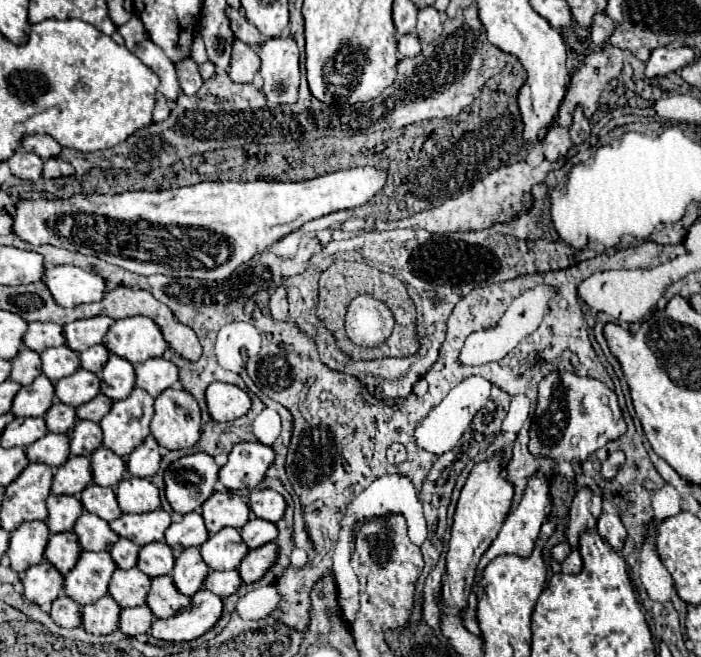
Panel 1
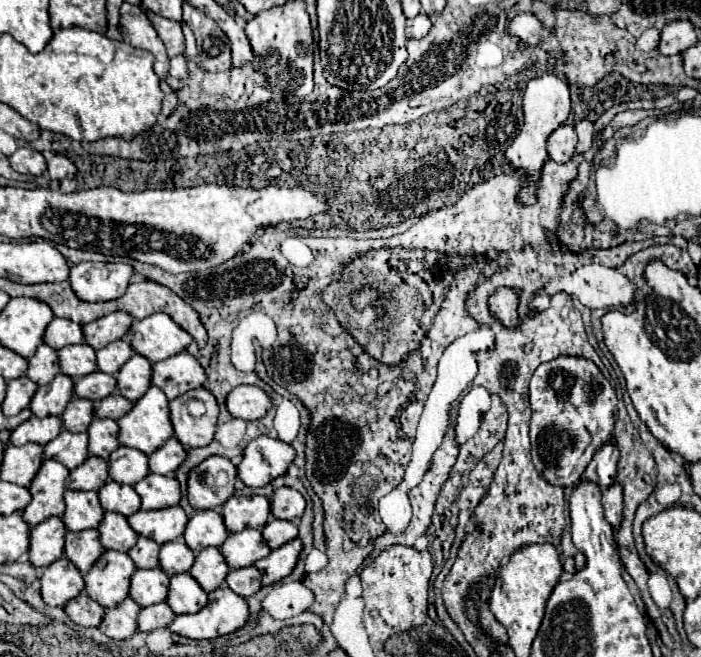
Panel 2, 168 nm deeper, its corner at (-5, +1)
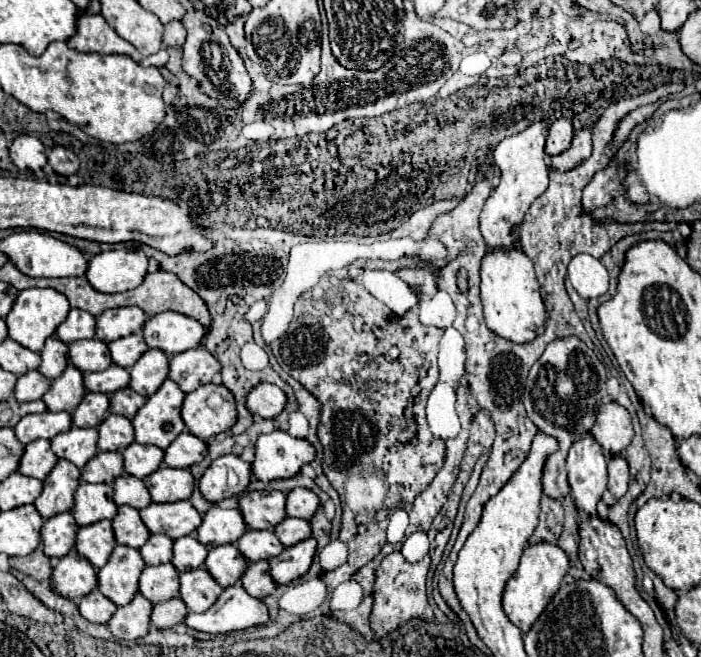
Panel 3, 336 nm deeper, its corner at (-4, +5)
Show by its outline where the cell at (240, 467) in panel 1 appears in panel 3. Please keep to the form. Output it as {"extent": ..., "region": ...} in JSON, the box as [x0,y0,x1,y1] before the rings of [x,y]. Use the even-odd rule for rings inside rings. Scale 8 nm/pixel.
{"extent":[251,429,315,481],"region":[[[275,429],[257,439],[251,471],[259,481],[287,479],[297,475],[301,465],[311,463],[313,457],[315,449],[311,443]]]}

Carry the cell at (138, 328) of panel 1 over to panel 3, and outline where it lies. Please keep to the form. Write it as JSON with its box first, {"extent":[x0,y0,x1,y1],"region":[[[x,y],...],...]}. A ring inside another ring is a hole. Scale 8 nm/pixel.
{"extent":[143,311,205,357],"region":[[[175,311],[153,315],[143,325],[143,339],[147,347],[161,349],[169,357],[201,345],[203,337],[205,329],[201,327],[201,323]]]}

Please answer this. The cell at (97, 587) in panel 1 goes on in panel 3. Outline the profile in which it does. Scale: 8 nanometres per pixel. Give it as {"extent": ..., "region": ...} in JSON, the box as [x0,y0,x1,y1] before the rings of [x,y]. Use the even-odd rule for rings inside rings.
{"extent":[97,545,145,605],"region":[[[115,545],[105,567],[97,571],[97,589],[115,605],[127,605],[139,591],[137,581],[145,563],[137,549]]]}

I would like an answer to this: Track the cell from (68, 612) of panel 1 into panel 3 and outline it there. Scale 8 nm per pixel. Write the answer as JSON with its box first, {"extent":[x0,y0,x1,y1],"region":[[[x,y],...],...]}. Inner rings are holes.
{"extent":[77,589,117,623],"region":[[[93,589],[77,603],[77,609],[79,609],[81,617],[85,617],[91,623],[107,623],[117,607],[105,595],[101,595],[97,589]]]}

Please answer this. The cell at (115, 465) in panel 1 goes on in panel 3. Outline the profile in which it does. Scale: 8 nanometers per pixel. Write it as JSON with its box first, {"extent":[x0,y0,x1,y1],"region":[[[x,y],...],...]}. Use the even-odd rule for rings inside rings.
{"extent":[121,443,163,479],"region":[[[131,443],[121,455],[123,455],[125,473],[139,479],[151,475],[163,463],[163,451],[155,445]]]}

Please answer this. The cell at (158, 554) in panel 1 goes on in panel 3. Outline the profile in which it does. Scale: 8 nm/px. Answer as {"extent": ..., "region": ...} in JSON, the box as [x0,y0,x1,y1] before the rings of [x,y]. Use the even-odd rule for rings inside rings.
{"extent":[173,535,207,571],"region":[[[185,535],[173,541],[173,567],[177,571],[187,571],[187,569],[197,569],[203,565],[207,557],[207,547],[203,547],[195,535]]]}

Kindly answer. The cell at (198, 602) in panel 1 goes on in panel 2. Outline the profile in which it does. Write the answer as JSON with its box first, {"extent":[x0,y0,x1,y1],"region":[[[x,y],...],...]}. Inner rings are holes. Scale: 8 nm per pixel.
{"extent":[170,587,250,639],"region":[[[230,587],[208,593],[208,605],[194,615],[176,615],[170,631],[190,639],[214,639],[244,627],[250,619],[248,603]]]}

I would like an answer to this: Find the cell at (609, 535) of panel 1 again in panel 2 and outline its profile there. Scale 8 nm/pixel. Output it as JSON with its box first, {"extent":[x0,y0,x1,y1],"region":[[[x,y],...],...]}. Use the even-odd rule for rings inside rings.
{"extent":[602,481,622,529],"region":[[[614,481],[610,487],[602,491],[602,505],[604,505],[606,521],[614,529],[618,529],[622,521],[622,485],[620,483]]]}

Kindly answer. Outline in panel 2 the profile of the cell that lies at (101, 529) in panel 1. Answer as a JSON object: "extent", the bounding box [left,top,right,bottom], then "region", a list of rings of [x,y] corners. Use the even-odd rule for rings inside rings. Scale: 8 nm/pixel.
{"extent":[98,513,138,551],"region":[[[106,513],[104,521],[98,525],[98,531],[104,549],[128,551],[138,541],[138,533],[128,525],[128,519],[122,513]]]}

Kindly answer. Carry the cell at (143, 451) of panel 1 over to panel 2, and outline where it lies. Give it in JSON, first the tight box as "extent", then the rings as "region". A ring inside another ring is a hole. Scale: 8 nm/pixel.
{"extent":[150,437,186,475],"region":[[[172,437],[164,447],[150,455],[150,471],[158,475],[168,475],[176,471],[186,461],[186,449],[180,445],[176,437]]]}

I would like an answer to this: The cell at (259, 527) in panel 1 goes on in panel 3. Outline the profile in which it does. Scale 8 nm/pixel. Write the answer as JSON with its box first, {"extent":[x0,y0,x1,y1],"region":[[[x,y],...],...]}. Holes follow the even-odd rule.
{"extent":[275,517,311,547],"region":[[[285,517],[275,529],[275,535],[279,537],[279,541],[289,547],[289,545],[295,545],[303,539],[307,539],[311,535],[311,527],[309,527],[309,521],[305,519],[295,519],[295,517]]]}

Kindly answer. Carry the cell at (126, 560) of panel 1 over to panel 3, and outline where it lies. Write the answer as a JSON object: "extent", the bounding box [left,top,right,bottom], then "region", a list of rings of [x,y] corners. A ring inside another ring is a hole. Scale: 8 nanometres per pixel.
{"extent":[139,535,173,565],"region":[[[151,535],[147,543],[139,549],[145,565],[159,565],[159,563],[169,563],[171,561],[171,547],[173,539],[167,535]]]}

